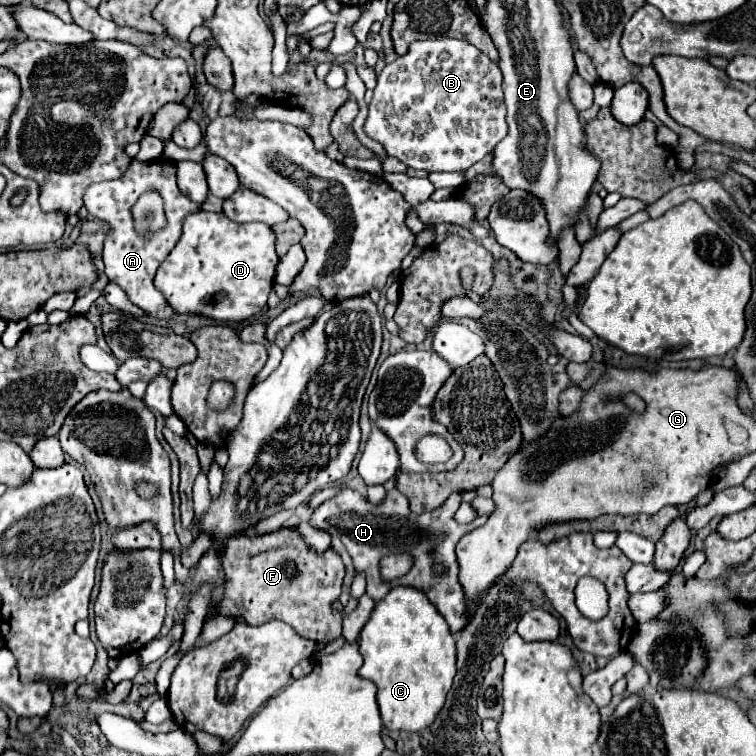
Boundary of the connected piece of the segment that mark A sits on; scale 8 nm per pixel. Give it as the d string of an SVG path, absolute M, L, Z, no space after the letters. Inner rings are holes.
M159 157L153 161L137 161L131 159L131 165L127 171L115 179L115 181L103 181L87 187L83 193L83 203L89 215L105 221L109 229L105 231L103 241L103 263L105 263L105 275L111 283L117 283L129 297L129 301L137 307L141 307L151 317L161 317L165 321L171 321L175 317L173 309L163 299L163 293L153 285L157 267L165 261L165 257L171 253L171 249L177 245L181 237L183 219L191 213L201 211L203 205L187 199L175 181L175 161ZM145 191L157 191L163 197L163 209L165 209L165 227L151 235L139 235L133 225L131 207L137 203L139 195Z

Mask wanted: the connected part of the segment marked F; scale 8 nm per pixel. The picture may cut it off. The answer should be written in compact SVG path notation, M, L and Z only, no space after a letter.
M291 529L257 537L237 535L227 541L221 567L225 583L217 603L219 615L239 617L247 625L263 625L279 619L317 643L331 643L341 635L341 615L333 611L331 603L341 595L345 567L333 549L315 555L303 537Z

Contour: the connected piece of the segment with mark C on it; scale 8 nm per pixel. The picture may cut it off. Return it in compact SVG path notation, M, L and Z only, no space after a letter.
M393 587L387 593L387 597L377 603L375 611L371 613L371 619L363 627L359 635L359 649L365 659L363 667L359 669L359 675L363 679L373 681L379 689L377 703L383 725L391 731L407 731L407 733L417 733L429 727L443 709L447 693L453 685L453 677L457 673L455 667L457 647L447 627L447 621L439 615L439 611L435 611L435 607L423 595L423 591L417 591L413 587Z

